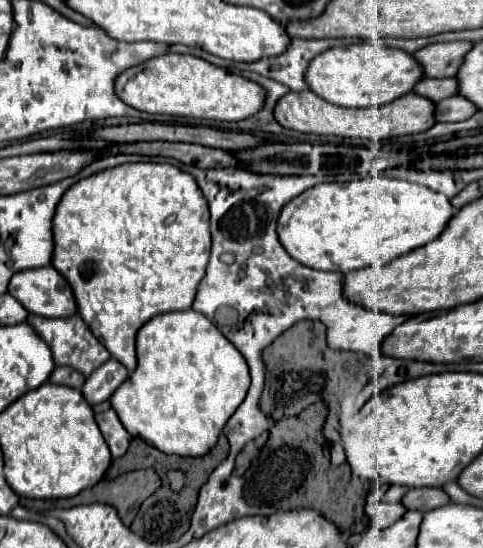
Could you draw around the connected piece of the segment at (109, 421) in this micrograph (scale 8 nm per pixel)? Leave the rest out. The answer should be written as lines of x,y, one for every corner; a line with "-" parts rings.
113,409
109,411
103,411
103,413
97,413
95,415
95,421
109,445
109,451
113,457
123,457
127,447
129,447
129,441
131,441
131,435
125,431
123,423
119,421
117,413

